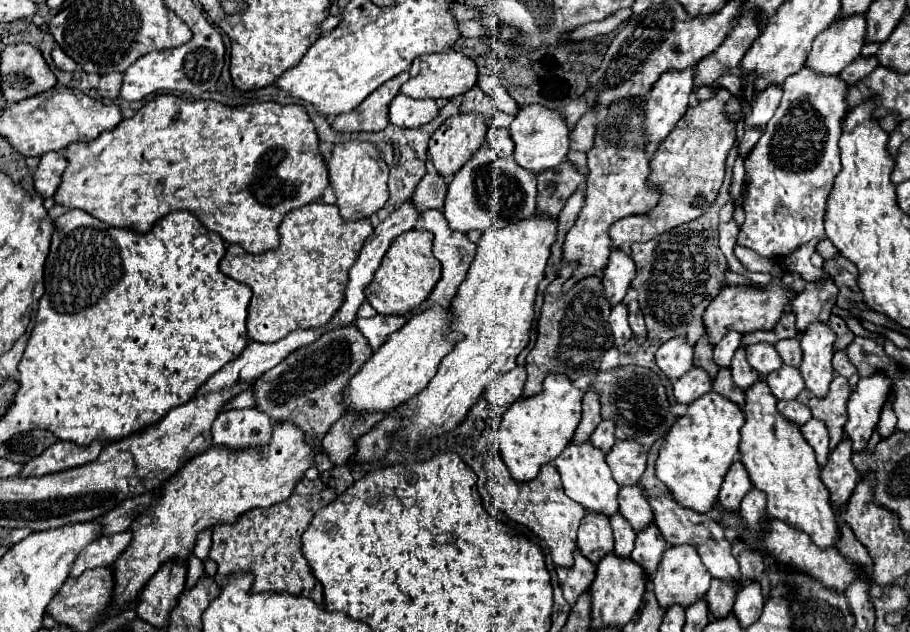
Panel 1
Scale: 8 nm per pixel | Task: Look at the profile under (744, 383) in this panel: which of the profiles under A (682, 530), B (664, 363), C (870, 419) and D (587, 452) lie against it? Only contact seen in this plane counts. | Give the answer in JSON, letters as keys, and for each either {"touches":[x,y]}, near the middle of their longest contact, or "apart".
{"A":"apart","B":"apart","C":"apart","D":"apart"}

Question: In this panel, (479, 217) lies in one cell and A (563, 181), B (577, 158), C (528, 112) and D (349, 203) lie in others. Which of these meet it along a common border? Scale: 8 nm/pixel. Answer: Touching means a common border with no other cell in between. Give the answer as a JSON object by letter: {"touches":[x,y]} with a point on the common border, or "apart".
{"A":{"touches":[536,193]},"B":"apart","C":{"touches":[522,167]},"D":"apart"}

